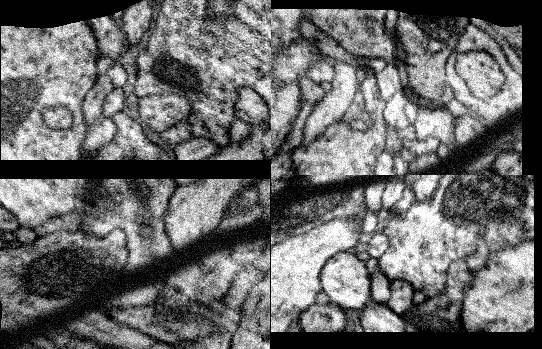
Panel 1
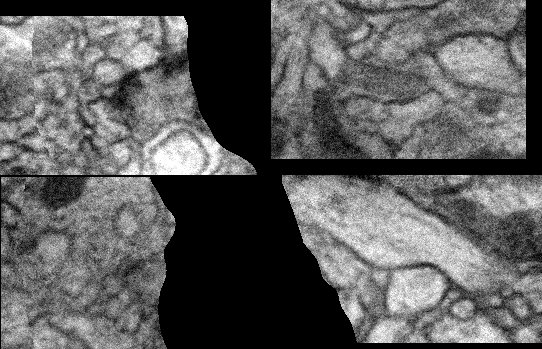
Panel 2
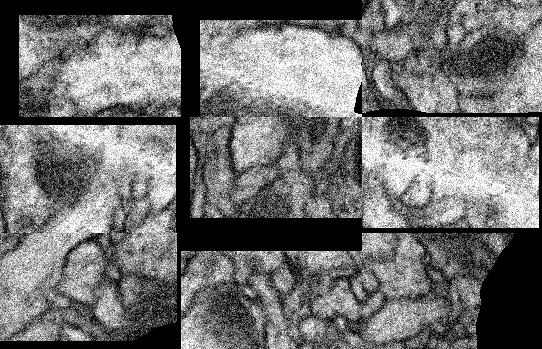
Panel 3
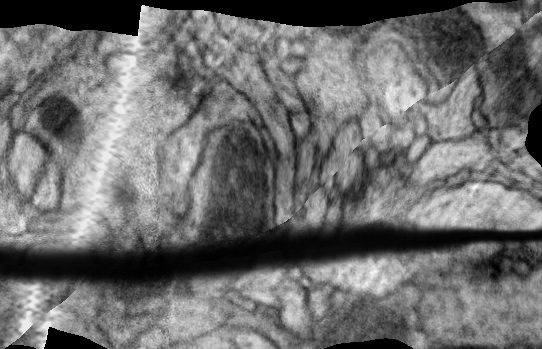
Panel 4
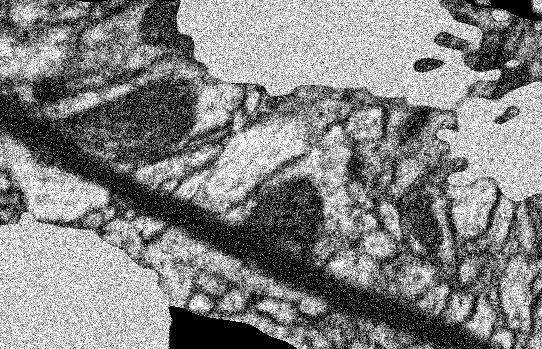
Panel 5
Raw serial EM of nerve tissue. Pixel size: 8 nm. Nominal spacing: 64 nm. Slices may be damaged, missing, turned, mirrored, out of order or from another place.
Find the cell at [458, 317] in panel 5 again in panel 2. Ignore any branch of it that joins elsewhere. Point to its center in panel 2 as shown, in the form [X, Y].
[9, 217]

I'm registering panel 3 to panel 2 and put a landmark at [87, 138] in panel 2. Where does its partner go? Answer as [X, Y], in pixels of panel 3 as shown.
[347, 323]

